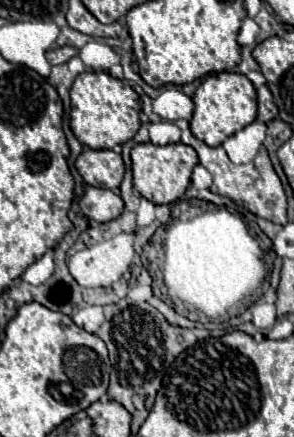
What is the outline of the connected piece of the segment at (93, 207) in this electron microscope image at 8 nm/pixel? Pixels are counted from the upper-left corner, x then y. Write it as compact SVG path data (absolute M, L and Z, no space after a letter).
M88 186L80 200L82 214L96 222L110 222L118 218L122 214L122 208L124 208L122 198L106 188Z

